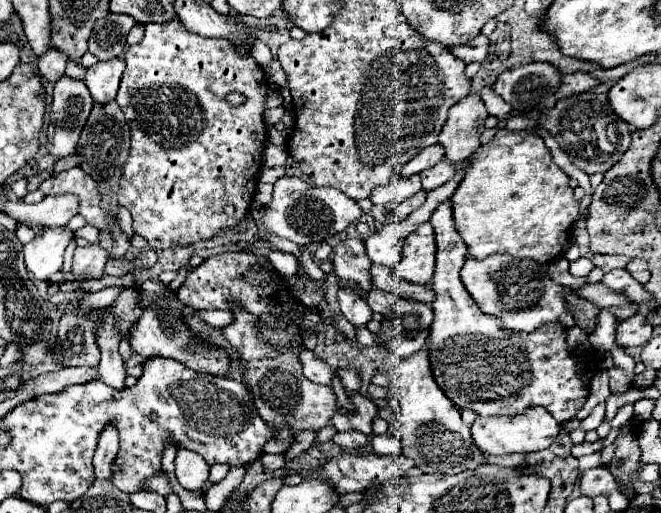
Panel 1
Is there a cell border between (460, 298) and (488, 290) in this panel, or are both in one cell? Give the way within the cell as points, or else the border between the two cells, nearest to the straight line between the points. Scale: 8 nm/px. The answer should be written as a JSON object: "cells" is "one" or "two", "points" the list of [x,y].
{"cells":"two","points":[[468,255],[461,270],[461,278],[472,299],[477,301],[477,304],[479,304],[480,309],[484,313],[501,319],[506,329],[525,331]]}

